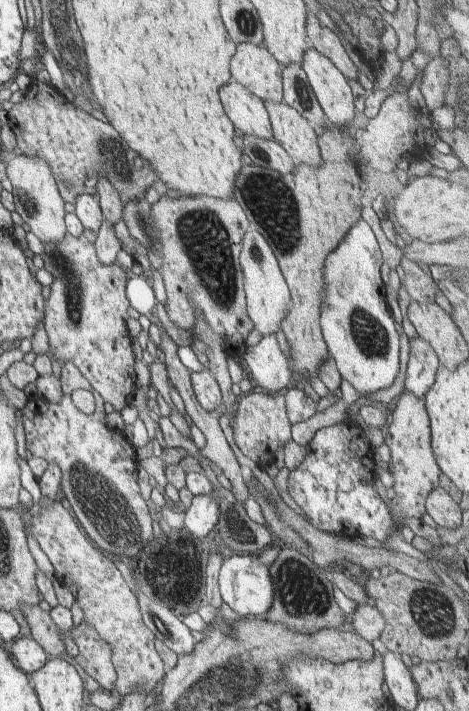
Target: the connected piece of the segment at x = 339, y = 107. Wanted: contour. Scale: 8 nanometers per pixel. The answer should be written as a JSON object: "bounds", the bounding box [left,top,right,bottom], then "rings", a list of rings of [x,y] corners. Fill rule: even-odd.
{"bounds":[302,46,357,127],"rings":[[[310,46],[302,68],[328,123],[342,127],[352,122],[357,112],[352,89],[334,63]]]}

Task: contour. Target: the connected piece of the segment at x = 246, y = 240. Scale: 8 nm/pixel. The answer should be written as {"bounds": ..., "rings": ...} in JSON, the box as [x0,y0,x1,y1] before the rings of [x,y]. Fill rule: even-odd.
{"bounds":[239,230,292,337],"rings":[[[248,230],[244,234],[239,262],[243,273],[247,314],[253,323],[253,328],[262,337],[275,334],[281,329],[281,323],[290,313],[292,307],[291,295],[286,280],[280,271],[275,253],[268,246],[268,242],[262,238],[260,232]]]}

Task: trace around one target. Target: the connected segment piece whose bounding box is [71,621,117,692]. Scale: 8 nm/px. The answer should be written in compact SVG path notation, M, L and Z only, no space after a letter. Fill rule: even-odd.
M86 622L71 629L76 644L76 662L106 692L114 692L115 669L111 662L111 647Z

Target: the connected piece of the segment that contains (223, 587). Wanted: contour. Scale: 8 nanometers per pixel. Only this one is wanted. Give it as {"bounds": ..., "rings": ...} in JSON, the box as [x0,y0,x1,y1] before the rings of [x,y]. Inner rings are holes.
{"bounds":[218,554,273,617],"rings":[[[236,554],[236,556],[230,556],[223,560],[223,564],[219,569],[218,585],[220,585],[220,594],[222,595],[222,600],[226,603],[231,610],[238,613],[241,617],[248,616],[264,616],[268,613],[268,610],[272,607],[273,602],[273,587],[270,579],[269,568],[260,563],[258,557],[253,554]]]}

